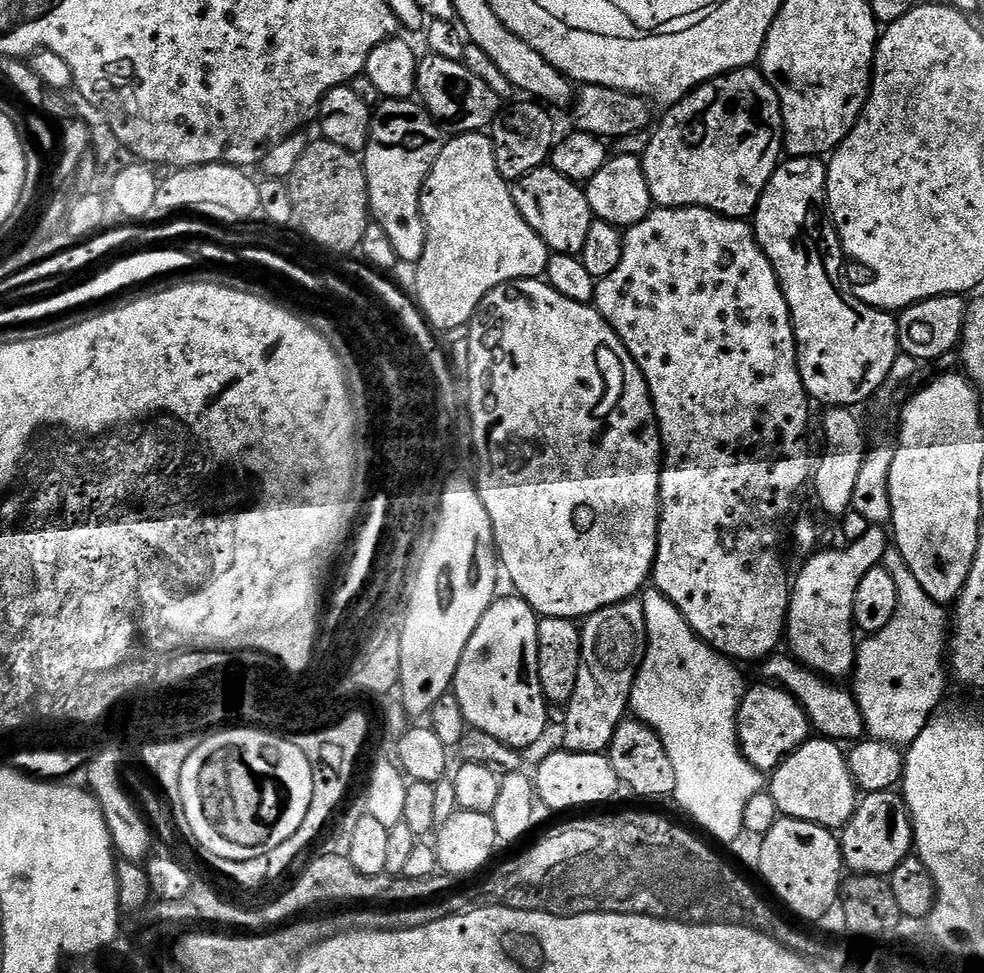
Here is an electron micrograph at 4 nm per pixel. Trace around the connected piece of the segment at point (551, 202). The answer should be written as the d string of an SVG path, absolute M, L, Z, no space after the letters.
M550 166L534 170L511 185L512 197L526 222L546 242L549 253L580 256L594 219L588 193L577 181L558 174Z

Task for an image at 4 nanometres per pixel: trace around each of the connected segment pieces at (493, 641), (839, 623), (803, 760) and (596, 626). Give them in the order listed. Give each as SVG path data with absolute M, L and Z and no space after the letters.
M515 594L501 595L482 614L482 622L470 634L454 681L454 694L472 728L494 734L511 748L527 750L544 736L550 705L544 699L538 674L538 614Z
M870 526L866 534L862 534L862 538L844 546L848 548L817 551L805 559L809 560L801 566L800 573L794 576L794 583L790 588L786 625L786 644L792 647L791 655L805 668L836 682L843 681L843 676L853 675L858 632L852 615L858 582L862 582L862 578L866 578L870 570L881 567L889 546L889 533L883 527Z
M809 738L784 757L775 771L771 773L770 793L781 817L802 822L814 822L818 826L833 830L843 829L844 825L850 822L850 818L856 813L858 803L856 780L848 765L845 749L837 741L823 738Z
M639 599L606 606L583 621L580 628L578 682L567 702L568 713L564 716L563 747L567 751L607 753L614 730L618 730L629 711L632 687L647 649L646 614Z

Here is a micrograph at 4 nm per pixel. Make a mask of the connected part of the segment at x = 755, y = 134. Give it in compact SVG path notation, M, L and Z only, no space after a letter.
M759 67L739 68L715 76L696 89L683 101L682 108L700 113L689 120L676 116L669 124L657 127L652 132L649 148L642 155L653 201L662 208L709 208L735 220L751 217L784 152L784 109L774 86Z

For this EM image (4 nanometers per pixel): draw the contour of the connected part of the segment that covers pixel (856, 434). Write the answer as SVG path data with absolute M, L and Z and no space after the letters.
M832 406L825 412L828 412L824 416L825 448L814 464L814 488L816 484L816 500L821 510L828 516L842 518L852 511L854 485L858 482L858 474L862 474L866 455L866 432L864 436L864 428L851 408Z

